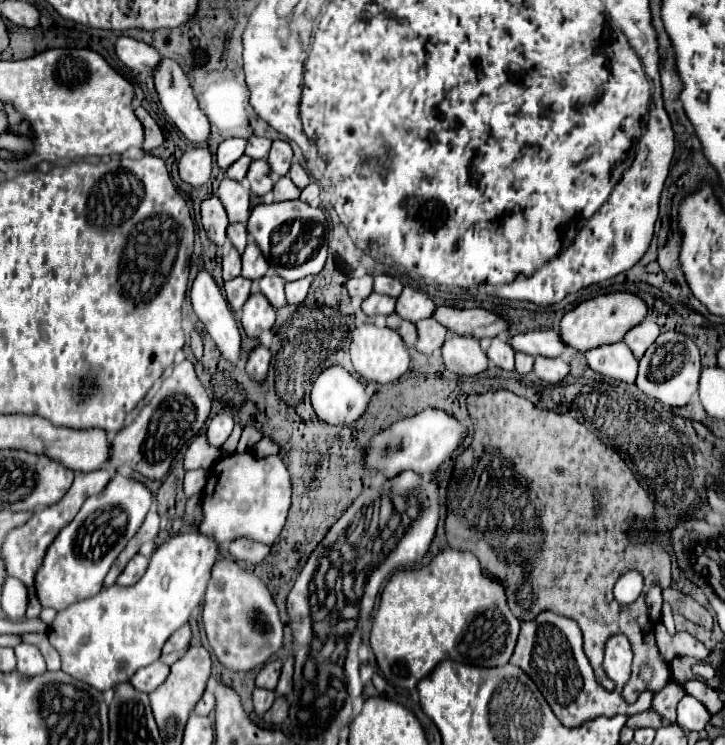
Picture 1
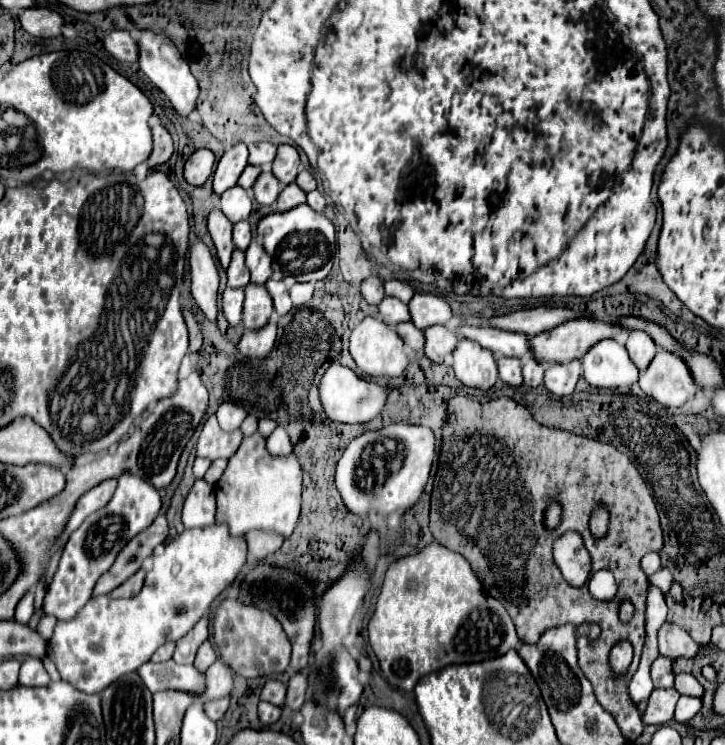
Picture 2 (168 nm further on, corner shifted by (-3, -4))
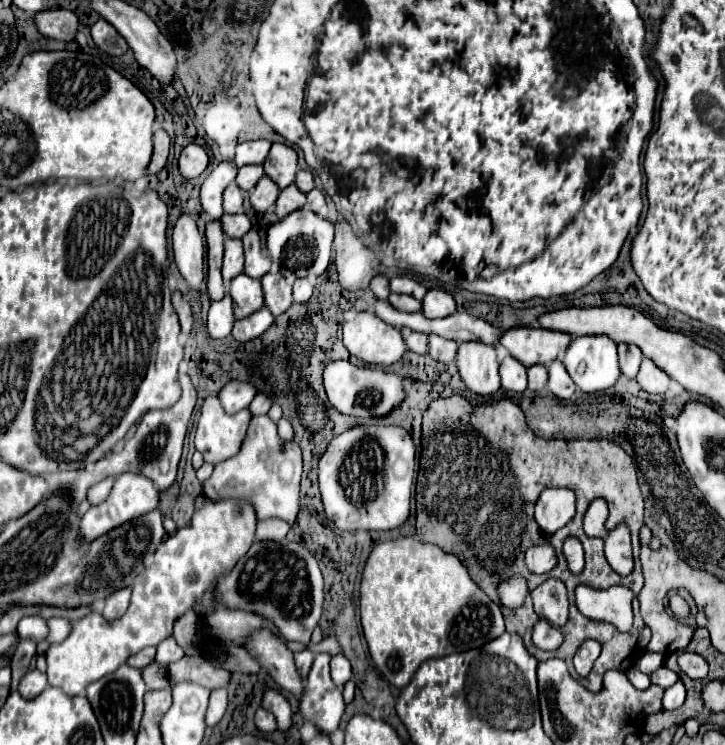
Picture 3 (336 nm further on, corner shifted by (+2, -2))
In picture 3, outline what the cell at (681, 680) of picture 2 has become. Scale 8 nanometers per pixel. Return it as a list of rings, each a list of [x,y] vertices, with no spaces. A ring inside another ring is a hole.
[[[660,667],[658,671],[654,671],[654,673],[650,675],[650,679],[652,679],[652,683],[656,683],[656,685],[660,685],[660,687],[664,687],[664,689],[668,689],[668,687],[672,687],[672,683],[680,681],[678,673],[670,671],[668,667]]]

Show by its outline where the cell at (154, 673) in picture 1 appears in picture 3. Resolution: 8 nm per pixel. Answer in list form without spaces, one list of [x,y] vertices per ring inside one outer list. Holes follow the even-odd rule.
[[[192,655],[192,657],[182,657],[176,663],[168,665],[168,683],[174,687],[180,683],[180,679],[188,679],[188,683],[200,683],[202,687],[218,689],[218,687],[228,687],[232,673],[220,667],[212,667],[202,659],[202,655]]]

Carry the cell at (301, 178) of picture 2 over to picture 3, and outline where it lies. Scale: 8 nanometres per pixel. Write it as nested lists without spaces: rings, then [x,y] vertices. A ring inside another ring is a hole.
[[[298,171],[298,175],[296,175],[296,187],[300,189],[300,191],[304,191],[304,193],[308,193],[312,187],[314,187],[314,177],[312,177],[312,173],[310,171]]]

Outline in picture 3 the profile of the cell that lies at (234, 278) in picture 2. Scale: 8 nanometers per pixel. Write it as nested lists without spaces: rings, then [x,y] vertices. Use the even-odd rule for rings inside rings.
[[[226,239],[226,251],[224,251],[224,267],[222,267],[222,277],[224,285],[228,289],[228,283],[242,273],[244,265],[244,255],[242,255],[242,241],[240,239]]]

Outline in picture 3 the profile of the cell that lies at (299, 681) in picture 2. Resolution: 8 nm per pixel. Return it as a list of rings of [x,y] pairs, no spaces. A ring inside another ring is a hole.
[[[298,651],[294,653],[294,661],[296,661],[296,667],[300,671],[300,677],[306,679],[308,677],[308,671],[312,667],[312,661],[314,661],[314,655],[310,651]]]

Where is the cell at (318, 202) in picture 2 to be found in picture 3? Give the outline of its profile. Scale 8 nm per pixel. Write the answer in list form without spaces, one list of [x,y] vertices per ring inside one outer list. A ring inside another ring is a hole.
[[[314,187],[312,191],[306,193],[308,201],[306,201],[306,207],[310,207],[314,213],[318,213],[320,217],[326,217],[328,215],[328,207],[326,207],[326,195],[322,189]]]

